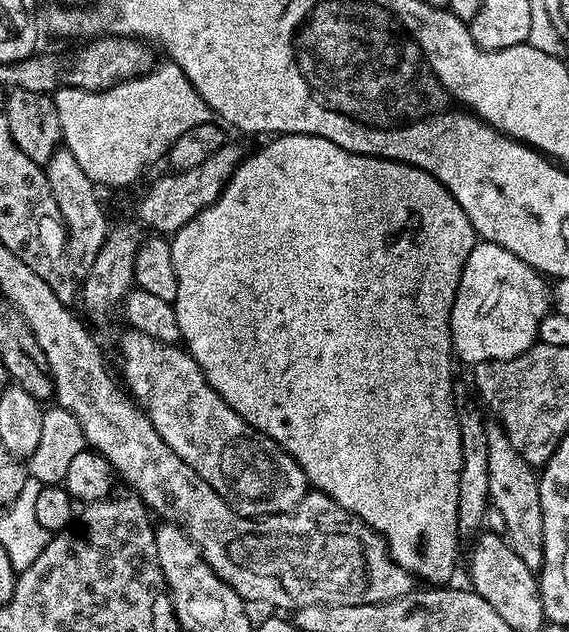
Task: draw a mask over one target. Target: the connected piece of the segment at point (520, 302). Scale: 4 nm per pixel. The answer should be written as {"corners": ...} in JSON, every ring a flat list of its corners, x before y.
{"corners":[[480,240,476,243,469,259,465,259,451,312,451,343,454,356,458,360,460,357,461,360,468,361,468,366,473,367,482,361,508,361,524,353,530,345,536,344,541,319,553,305,549,285,546,283,548,284,544,274,529,267,529,263,517,259,513,251,492,241]]}

